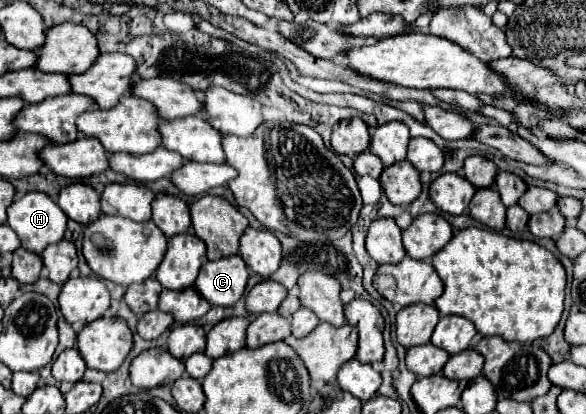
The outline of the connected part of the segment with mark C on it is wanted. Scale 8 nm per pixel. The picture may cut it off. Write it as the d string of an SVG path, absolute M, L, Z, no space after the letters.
M240 255L218 261L204 261L196 279L196 289L210 305L232 307L246 289L248 267Z

